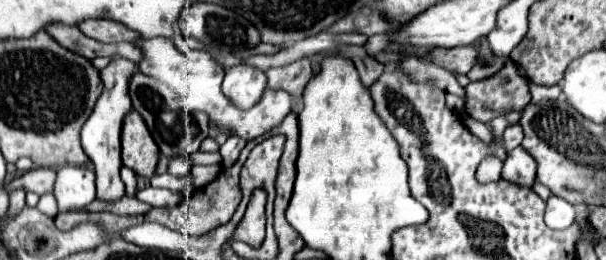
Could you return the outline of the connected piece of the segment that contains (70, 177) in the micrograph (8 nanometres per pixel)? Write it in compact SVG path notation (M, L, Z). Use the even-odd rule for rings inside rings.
M65 164L57 168L55 198L59 212L81 210L95 200L95 172L89 166Z

